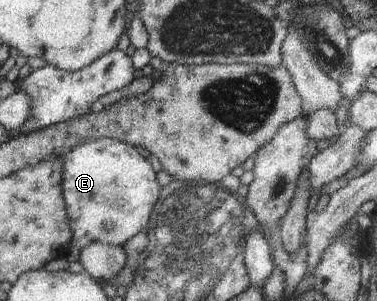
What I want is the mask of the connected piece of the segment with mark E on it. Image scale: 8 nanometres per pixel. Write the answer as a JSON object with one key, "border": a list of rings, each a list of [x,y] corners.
{"border":[[[110,138],[84,142],[65,155],[63,167],[63,197],[76,249],[95,242],[126,246],[146,230],[162,189],[150,161],[136,147]]]}

